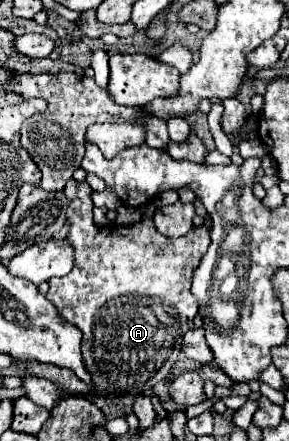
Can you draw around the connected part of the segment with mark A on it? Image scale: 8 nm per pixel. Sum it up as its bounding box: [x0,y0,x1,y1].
[24,179,210,397]

